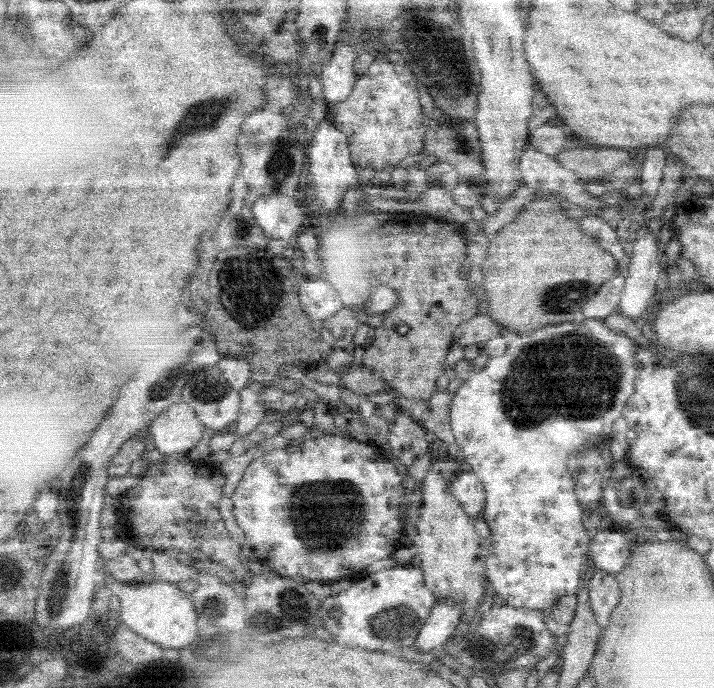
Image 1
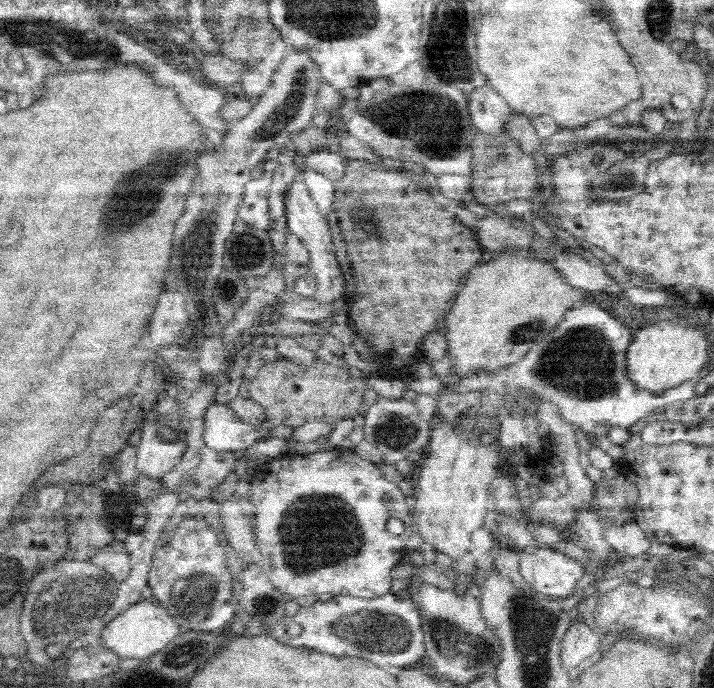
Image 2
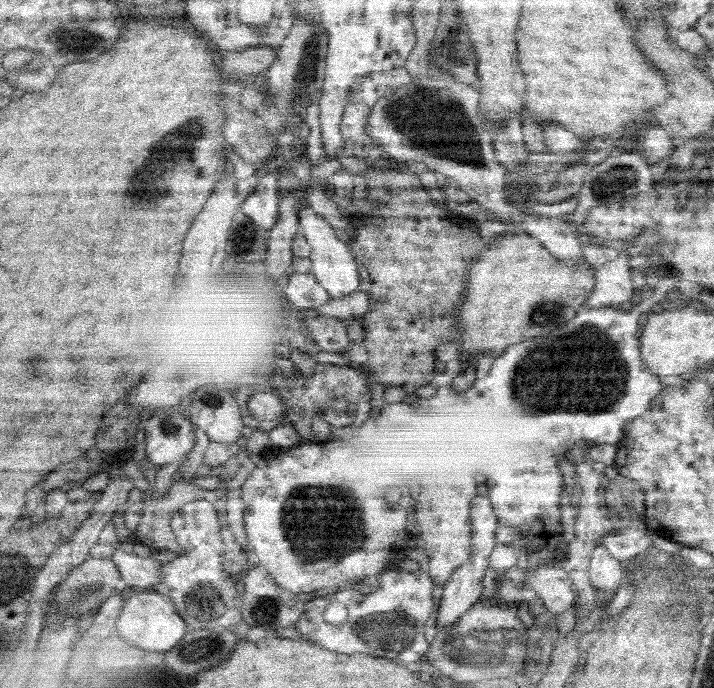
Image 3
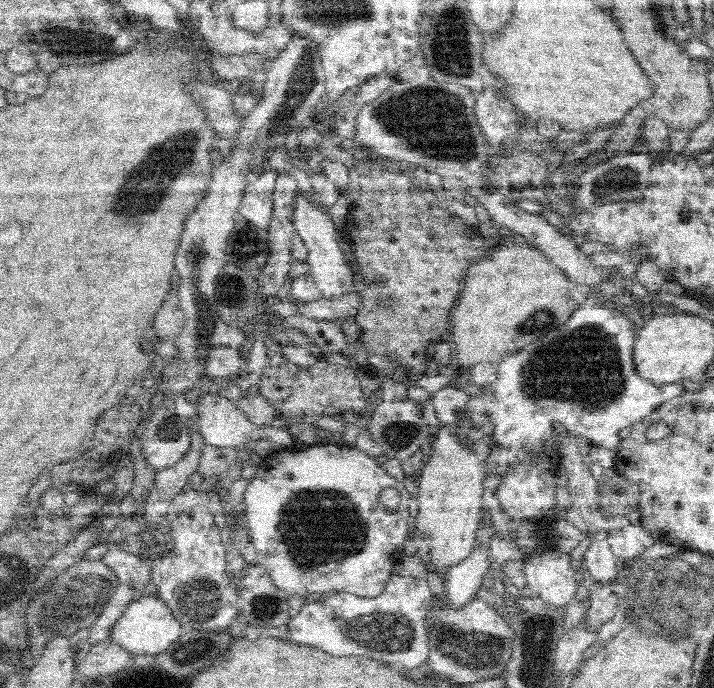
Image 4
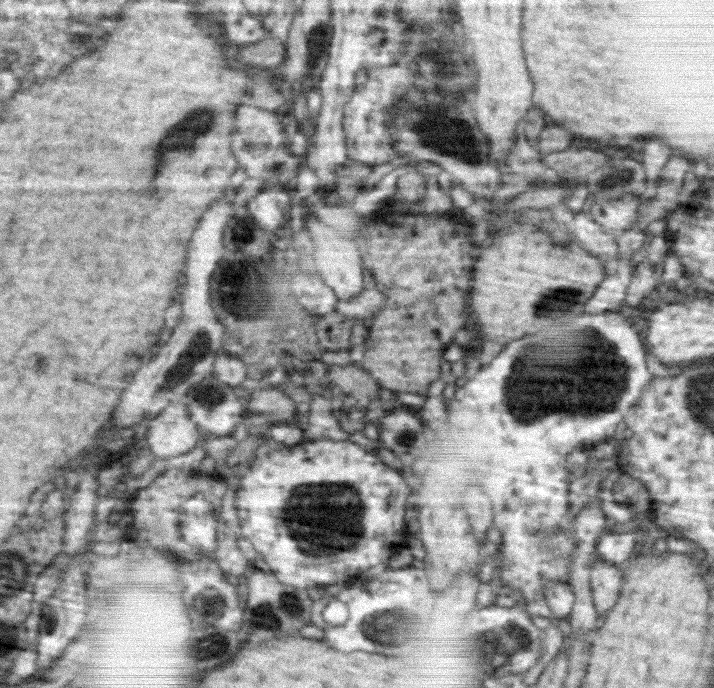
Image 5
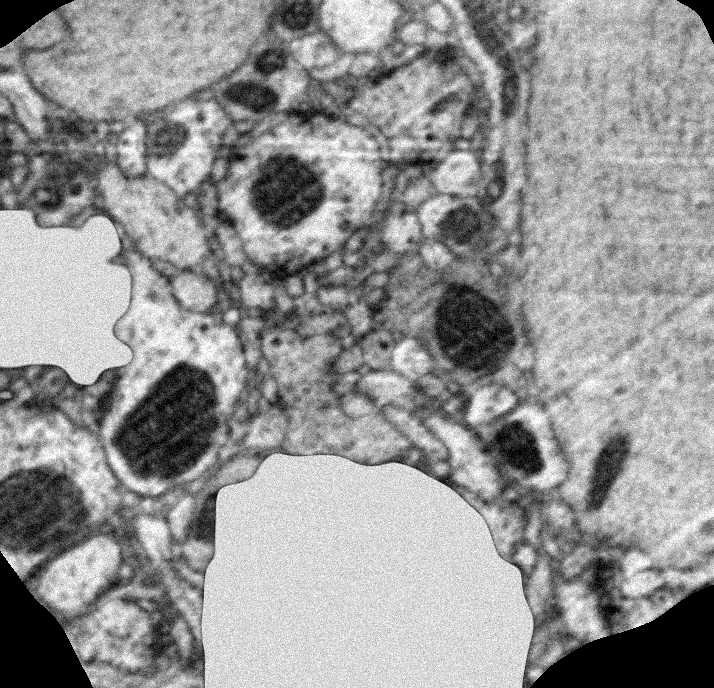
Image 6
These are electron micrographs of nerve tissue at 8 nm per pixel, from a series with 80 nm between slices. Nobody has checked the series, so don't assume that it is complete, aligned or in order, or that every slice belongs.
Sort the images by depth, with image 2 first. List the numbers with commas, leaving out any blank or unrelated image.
2, 4, 3, 5, 1, 6

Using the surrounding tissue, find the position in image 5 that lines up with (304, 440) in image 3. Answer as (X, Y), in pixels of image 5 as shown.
(304, 440)

